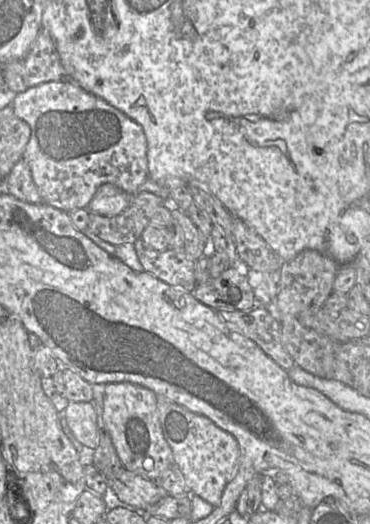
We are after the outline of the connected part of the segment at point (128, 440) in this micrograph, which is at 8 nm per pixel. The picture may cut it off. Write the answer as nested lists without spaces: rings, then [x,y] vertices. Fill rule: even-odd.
[[[131,383],[105,385],[102,420],[122,466],[150,480],[160,480],[174,465],[172,450],[165,440],[156,411],[157,395]]]

